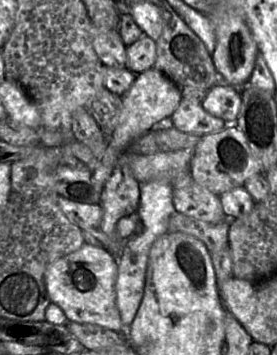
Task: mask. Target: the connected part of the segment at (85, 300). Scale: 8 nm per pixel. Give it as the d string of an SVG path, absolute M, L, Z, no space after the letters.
M85 243L79 250L53 262L46 270L45 283L51 303L58 305L68 321L91 324L128 334L116 304L118 263L108 251Z

